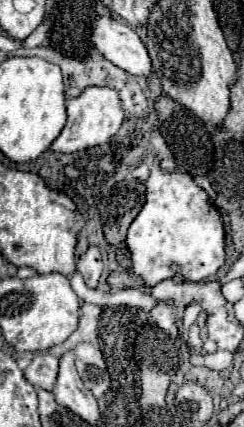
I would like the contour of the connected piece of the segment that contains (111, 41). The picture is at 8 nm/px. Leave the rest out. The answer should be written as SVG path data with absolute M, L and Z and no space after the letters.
M97 17L93 21L91 45L115 67L135 77L151 73L149 53L135 29L113 17Z

